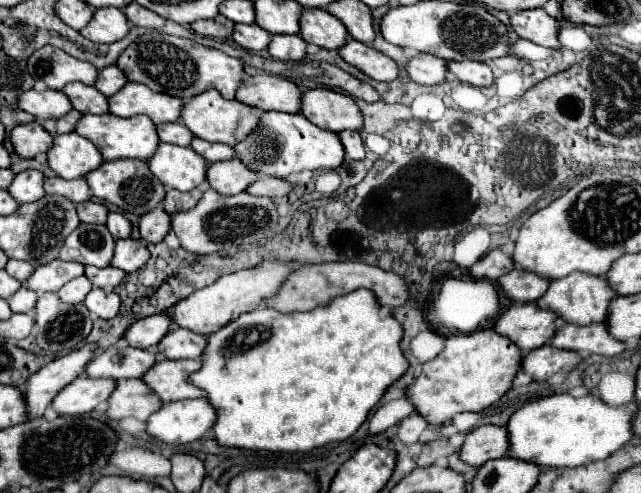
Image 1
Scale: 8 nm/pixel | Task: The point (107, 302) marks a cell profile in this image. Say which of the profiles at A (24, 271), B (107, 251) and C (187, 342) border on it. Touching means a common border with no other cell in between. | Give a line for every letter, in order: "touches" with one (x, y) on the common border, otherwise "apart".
A: apart
B: apart
C: apart

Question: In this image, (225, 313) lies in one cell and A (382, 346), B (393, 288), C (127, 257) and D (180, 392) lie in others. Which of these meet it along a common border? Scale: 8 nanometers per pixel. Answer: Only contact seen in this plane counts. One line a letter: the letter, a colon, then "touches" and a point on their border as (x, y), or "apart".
A: touches (235, 319)
B: touches (283, 283)
C: apart
D: apart

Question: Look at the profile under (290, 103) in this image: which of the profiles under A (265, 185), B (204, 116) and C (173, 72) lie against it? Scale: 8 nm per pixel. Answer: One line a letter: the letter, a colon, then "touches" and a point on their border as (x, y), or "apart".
A: apart
B: touches (246, 104)
C: touches (239, 86)

